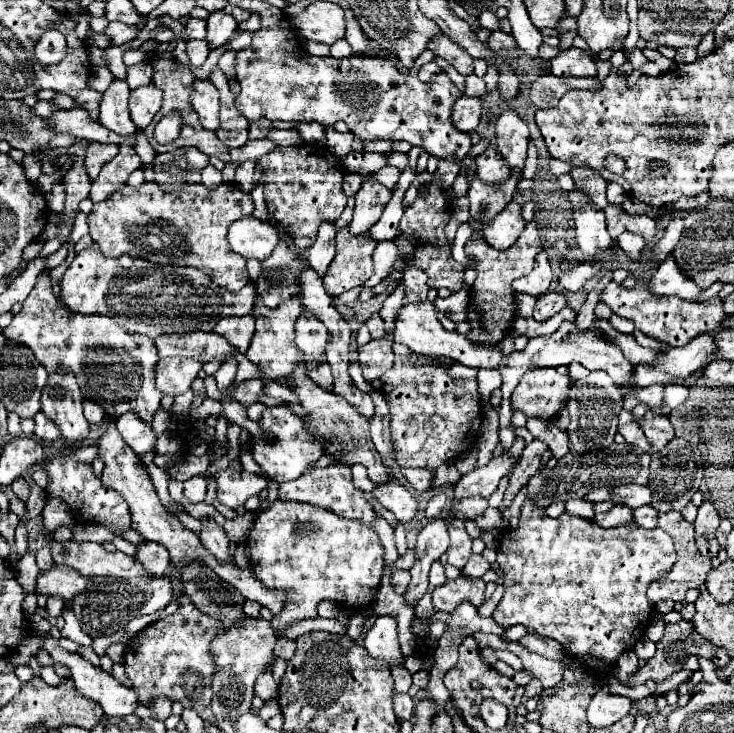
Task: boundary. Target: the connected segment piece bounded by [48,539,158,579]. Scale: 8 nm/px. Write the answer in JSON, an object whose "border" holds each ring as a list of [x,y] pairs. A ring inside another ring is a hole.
{"border":[[[50,539],[48,547],[52,551],[52,559],[56,565],[68,565],[82,577],[158,577],[154,573],[148,573],[136,559],[120,551],[108,553],[100,543],[56,543],[54,539]]]}

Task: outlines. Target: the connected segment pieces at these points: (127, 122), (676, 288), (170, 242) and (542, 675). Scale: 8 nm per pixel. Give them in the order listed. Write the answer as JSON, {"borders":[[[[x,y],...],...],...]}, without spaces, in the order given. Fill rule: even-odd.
{"borders":[[[[114,79],[112,85],[104,91],[104,99],[100,105],[100,123],[106,129],[126,137],[136,133],[136,125],[128,111],[128,97],[130,97],[130,89],[126,81]]],[[[672,255],[660,263],[658,271],[650,279],[648,289],[652,295],[676,295],[686,301],[692,301],[700,295],[700,289],[694,285],[694,281],[686,279],[686,275],[674,265]]],[[[144,183],[140,189],[124,185],[106,201],[96,203],[88,215],[88,227],[90,237],[106,257],[126,253],[162,265],[192,265],[216,279],[216,285],[238,291],[250,281],[246,259],[230,249],[226,235],[234,221],[252,215],[252,211],[252,195],[240,191],[234,183],[222,183],[216,189],[198,183],[186,191],[178,191],[178,197],[164,193],[156,183]]],[[[514,647],[514,653],[522,659],[524,671],[528,671],[534,679],[542,681],[542,689],[554,687],[558,681],[562,681],[562,663],[560,661],[550,661],[544,659],[536,653],[530,653],[524,647]]]]}

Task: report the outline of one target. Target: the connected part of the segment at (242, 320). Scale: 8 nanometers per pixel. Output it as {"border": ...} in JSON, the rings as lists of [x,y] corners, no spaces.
{"border":[[[252,315],[226,317],[226,319],[218,321],[218,325],[214,327],[214,333],[222,335],[240,353],[246,353],[250,347],[252,335],[254,335],[254,317]]]}

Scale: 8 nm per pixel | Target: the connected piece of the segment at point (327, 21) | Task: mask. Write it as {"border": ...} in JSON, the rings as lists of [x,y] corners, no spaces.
{"border":[[[314,1],[312,5],[308,5],[302,13],[290,17],[290,27],[294,29],[294,33],[302,39],[308,39],[308,41],[316,41],[316,43],[326,43],[326,45],[332,45],[334,41],[342,39],[344,37],[344,11],[330,3],[330,1]]]}

